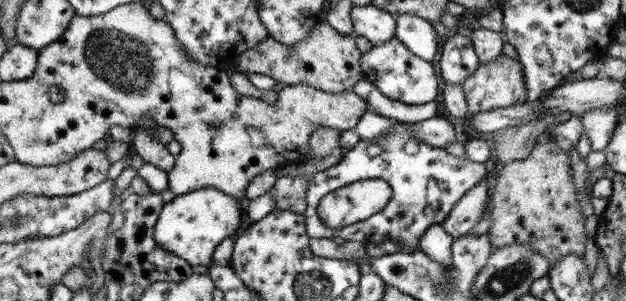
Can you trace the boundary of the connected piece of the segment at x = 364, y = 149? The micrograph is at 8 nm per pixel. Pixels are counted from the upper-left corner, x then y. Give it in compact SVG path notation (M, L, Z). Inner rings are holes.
M396 122L395 128L386 137L378 138L378 140L362 140L352 150L343 152L342 159L338 164L310 175L310 184L308 184L308 192L306 192L307 209L303 214L305 216L306 232L310 238L333 239L340 237L349 242L356 241L364 244L392 240L397 246L402 246L408 254L418 252L420 250L420 240L426 234L426 230L430 226L444 224L454 206L458 204L458 200L463 198L464 194L472 190L476 184L480 184L484 180L484 176L486 176L486 165L484 163L459 159L446 152L445 149L420 142L420 138L411 134L411 126L415 126L415 124L408 125L407 123ZM373 178L385 180L393 190L390 202L380 212L373 214L366 220L340 228L328 227L324 221L320 220L318 204L322 198L326 197L328 192L334 192L334 190L356 181L366 182L367 179Z

